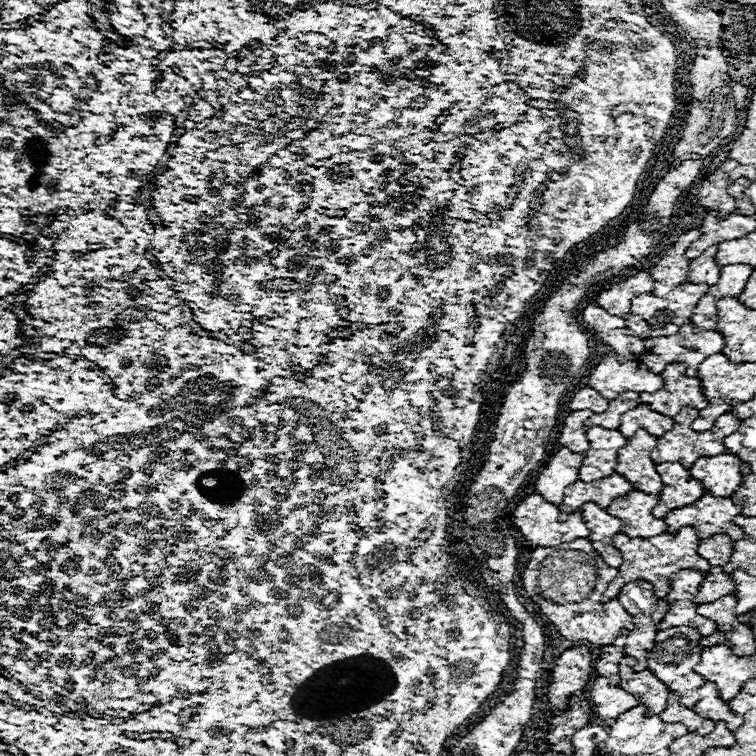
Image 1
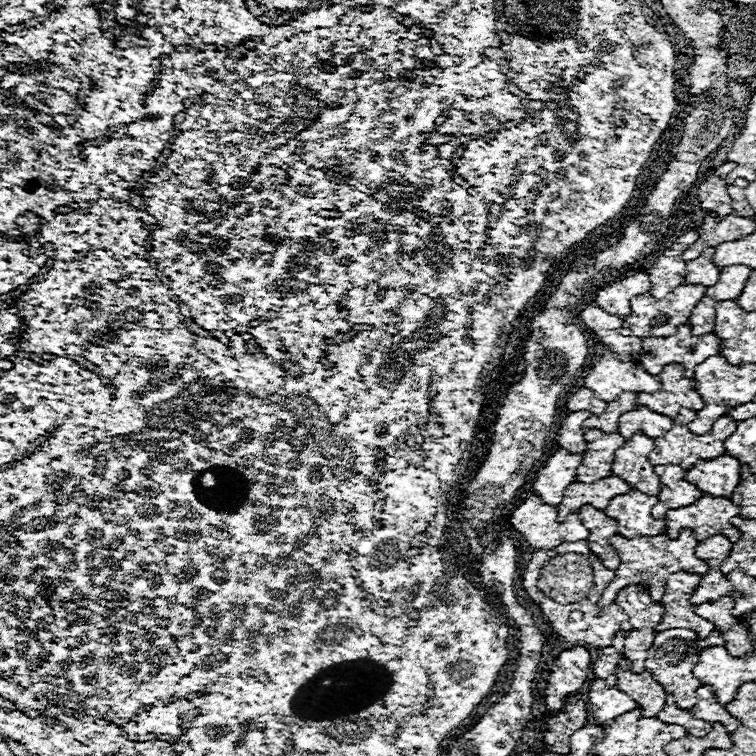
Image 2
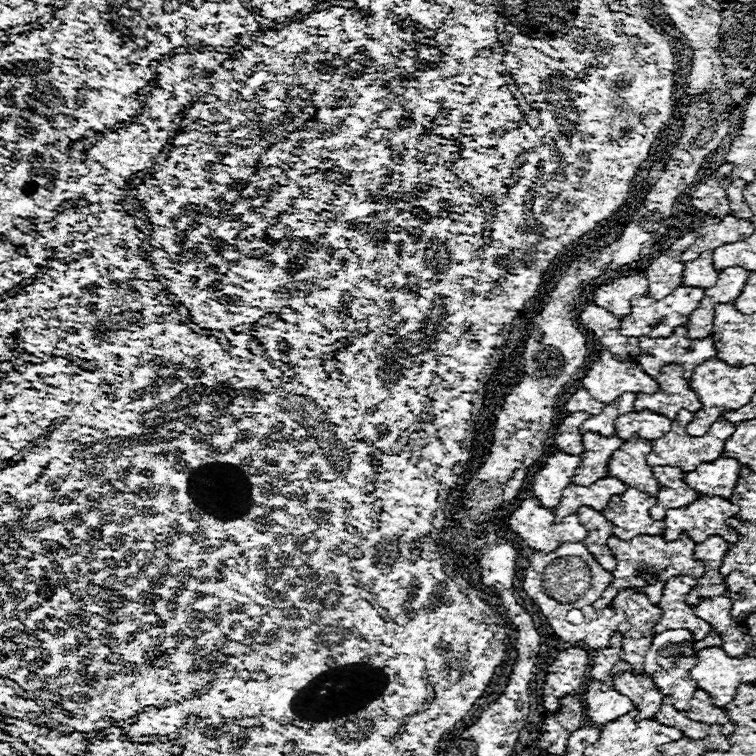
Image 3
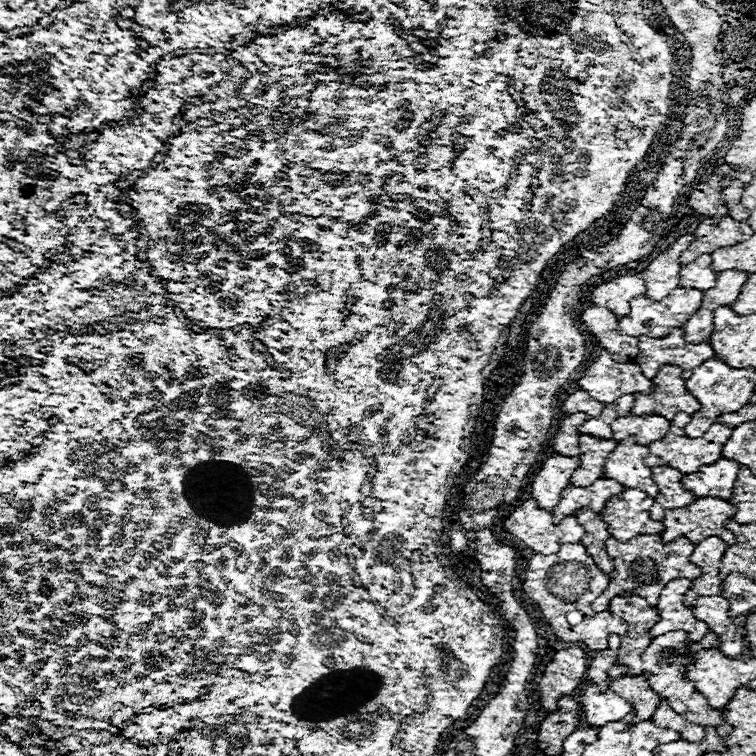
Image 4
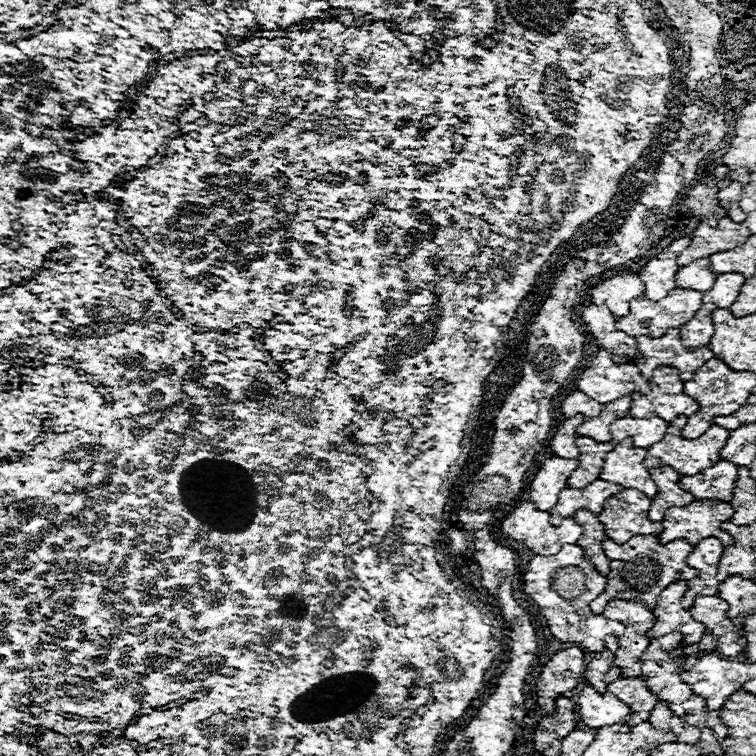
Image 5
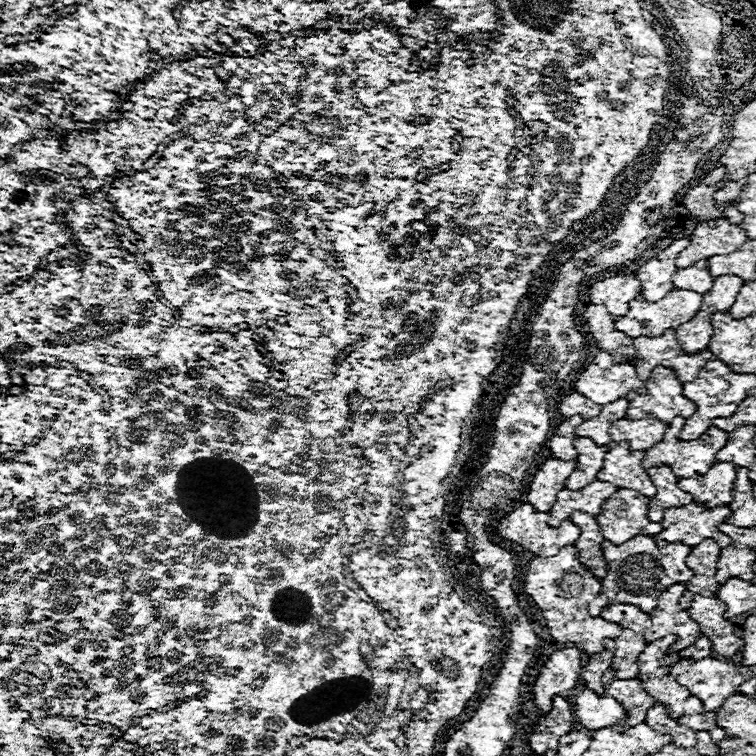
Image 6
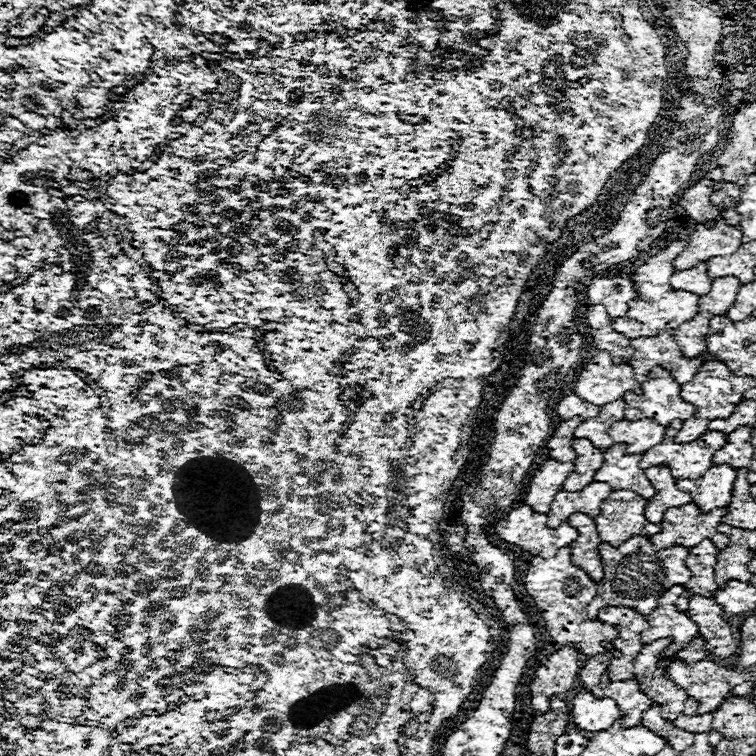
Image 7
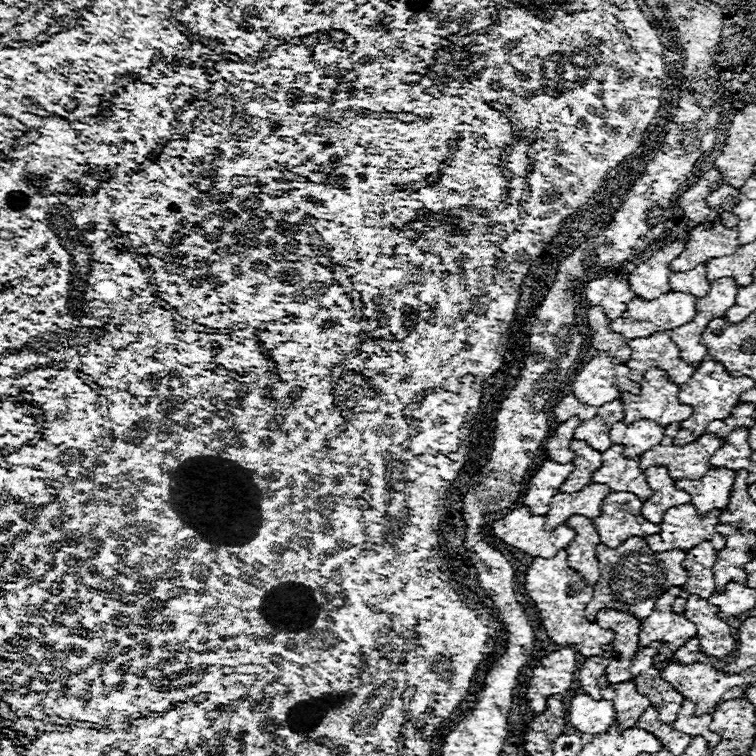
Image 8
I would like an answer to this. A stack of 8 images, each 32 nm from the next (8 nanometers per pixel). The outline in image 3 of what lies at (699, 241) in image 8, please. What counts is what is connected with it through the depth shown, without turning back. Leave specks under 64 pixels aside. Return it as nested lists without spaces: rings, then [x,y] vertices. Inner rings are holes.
[[[706,216],[700,228],[696,230],[694,244],[682,252],[682,262],[696,260],[706,250],[716,250],[722,244],[732,244],[754,234],[754,228],[748,220],[738,220],[734,216],[724,216],[722,220]]]

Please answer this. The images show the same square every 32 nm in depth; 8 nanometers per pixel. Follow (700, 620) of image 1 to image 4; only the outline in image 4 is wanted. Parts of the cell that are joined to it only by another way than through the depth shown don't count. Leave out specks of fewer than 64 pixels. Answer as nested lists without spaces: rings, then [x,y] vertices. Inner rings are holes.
[[[658,602],[656,610],[660,614],[660,620],[650,630],[652,638],[666,634],[670,630],[684,630],[688,634],[690,642],[700,642],[700,638],[704,638],[704,634],[708,634],[708,626],[704,622],[696,620],[692,616],[692,610],[686,608],[682,602],[674,602],[674,604]]]

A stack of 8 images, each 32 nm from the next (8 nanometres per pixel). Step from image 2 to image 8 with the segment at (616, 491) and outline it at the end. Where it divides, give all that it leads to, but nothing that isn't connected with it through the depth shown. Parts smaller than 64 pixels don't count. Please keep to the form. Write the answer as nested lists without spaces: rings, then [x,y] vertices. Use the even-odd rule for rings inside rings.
[[[590,484],[584,486],[584,490],[578,490],[576,494],[556,494],[556,498],[552,498],[548,514],[546,518],[546,530],[554,530],[556,526],[564,524],[570,516],[580,514],[586,516],[590,520],[600,516],[600,506],[602,500],[610,494],[612,490],[608,490],[608,486],[600,486],[600,484]]]

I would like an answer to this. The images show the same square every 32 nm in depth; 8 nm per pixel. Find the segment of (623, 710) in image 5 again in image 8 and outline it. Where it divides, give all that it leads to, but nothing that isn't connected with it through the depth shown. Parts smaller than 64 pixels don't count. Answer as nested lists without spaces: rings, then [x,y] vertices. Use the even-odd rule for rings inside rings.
[[[576,694],[568,704],[568,724],[582,734],[604,734],[614,724],[614,706],[610,700],[592,700]]]

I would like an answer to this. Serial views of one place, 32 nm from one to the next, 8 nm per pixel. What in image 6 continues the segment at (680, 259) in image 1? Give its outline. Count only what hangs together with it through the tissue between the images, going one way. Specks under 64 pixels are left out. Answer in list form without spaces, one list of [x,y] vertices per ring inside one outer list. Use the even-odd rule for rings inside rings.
[[[674,240],[668,248],[664,248],[658,256],[650,258],[644,266],[638,268],[636,278],[642,284],[640,290],[640,298],[648,300],[648,302],[656,302],[660,298],[664,298],[674,286],[672,286],[672,276],[678,270],[674,266],[674,260],[678,258],[678,254],[688,246],[688,240]]]

